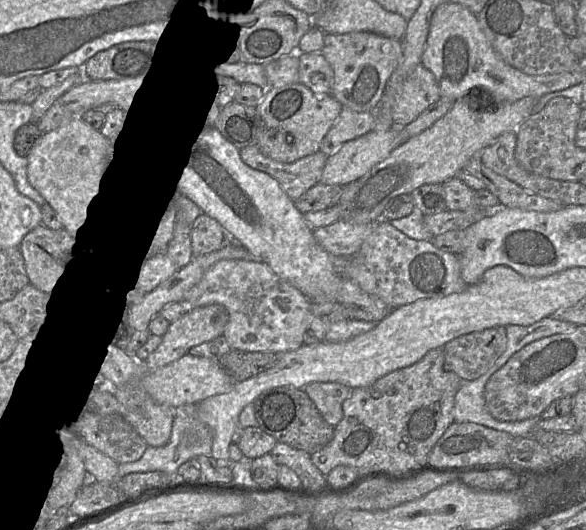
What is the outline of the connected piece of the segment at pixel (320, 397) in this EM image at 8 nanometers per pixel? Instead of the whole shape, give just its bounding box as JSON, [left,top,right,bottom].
[304,382,352,427]

